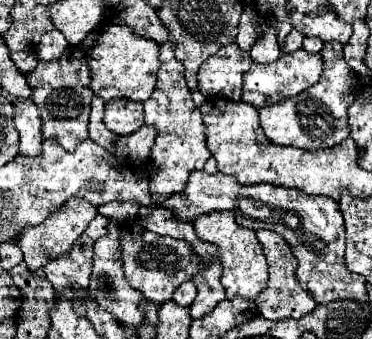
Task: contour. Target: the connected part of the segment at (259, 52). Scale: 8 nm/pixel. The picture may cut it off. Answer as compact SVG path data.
M266 26L264 36L258 38L258 42L250 48L250 58L256 64L268 64L274 62L280 56L280 46L276 40L276 28Z

